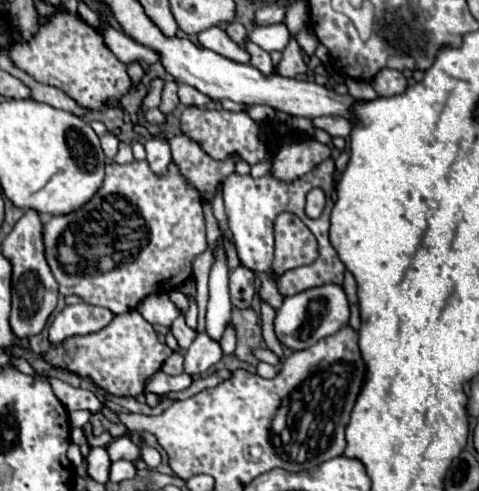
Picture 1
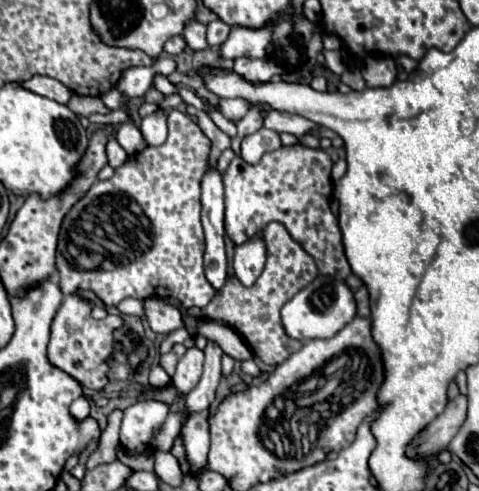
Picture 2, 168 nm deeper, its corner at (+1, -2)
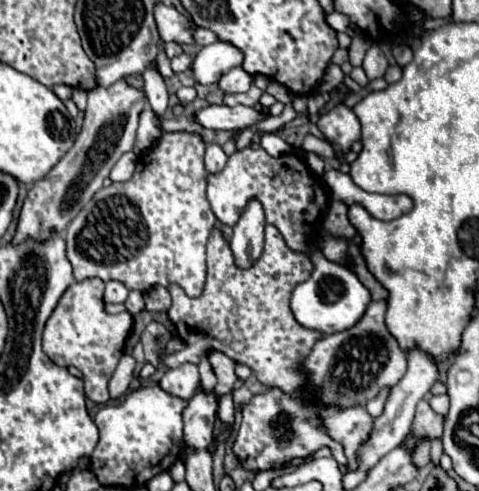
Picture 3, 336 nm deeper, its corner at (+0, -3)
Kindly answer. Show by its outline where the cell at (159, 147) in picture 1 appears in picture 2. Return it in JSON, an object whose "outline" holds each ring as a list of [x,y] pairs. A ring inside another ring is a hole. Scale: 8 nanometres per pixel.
{"outline":[[[158,108],[154,114],[142,118],[140,130],[142,130],[142,134],[150,146],[164,144],[168,130],[166,130],[166,114],[162,112],[162,108]]]}

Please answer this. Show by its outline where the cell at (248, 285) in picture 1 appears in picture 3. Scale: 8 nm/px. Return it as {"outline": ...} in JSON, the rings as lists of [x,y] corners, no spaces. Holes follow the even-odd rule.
{"outline":[[[251,201],[241,213],[241,219],[233,227],[233,237],[229,245],[235,263],[241,269],[249,269],[263,255],[265,215],[263,215],[263,207],[257,201]]]}

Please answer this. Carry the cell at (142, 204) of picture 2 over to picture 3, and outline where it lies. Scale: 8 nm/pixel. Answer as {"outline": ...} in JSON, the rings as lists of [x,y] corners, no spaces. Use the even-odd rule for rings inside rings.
{"outline":[[[189,131],[163,133],[161,139],[151,147],[149,153],[139,157],[139,171],[133,173],[129,181],[111,183],[99,189],[89,205],[85,205],[79,215],[69,223],[65,231],[67,259],[73,267],[73,279],[85,281],[99,277],[107,281],[119,281],[129,291],[147,293],[155,285],[179,285],[189,297],[199,297],[205,289],[207,267],[205,267],[205,247],[211,231],[215,229],[215,213],[207,201],[207,173],[203,167],[207,143],[201,135]]]}

